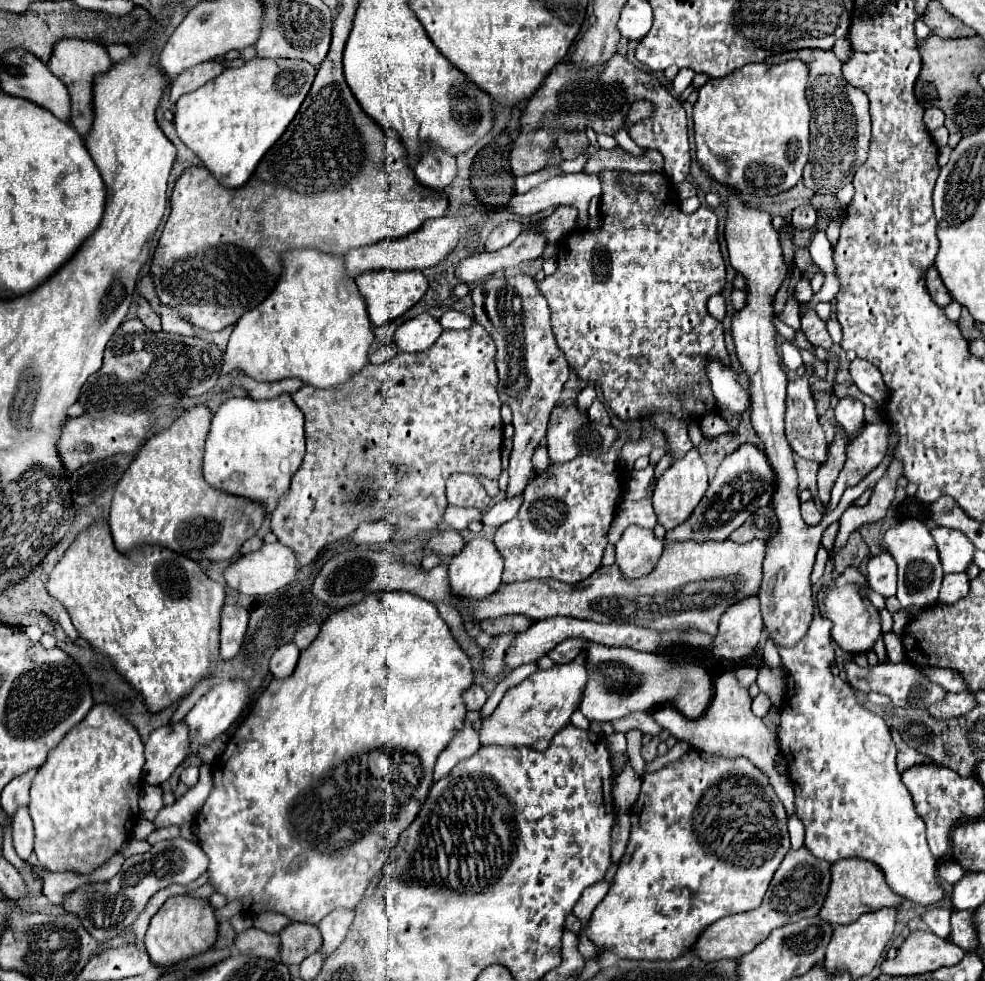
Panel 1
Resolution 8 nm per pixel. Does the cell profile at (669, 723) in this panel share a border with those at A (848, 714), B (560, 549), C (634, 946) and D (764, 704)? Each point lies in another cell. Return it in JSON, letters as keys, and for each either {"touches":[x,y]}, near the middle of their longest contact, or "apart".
{"A":{"touches":[793,791]},"B":"apart","C":{"touches":[755,766]},"D":{"touches":[753,711]}}

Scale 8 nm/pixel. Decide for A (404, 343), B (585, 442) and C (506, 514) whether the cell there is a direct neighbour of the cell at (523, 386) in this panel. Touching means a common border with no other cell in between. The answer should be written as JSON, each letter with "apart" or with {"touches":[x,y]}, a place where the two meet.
{"A":"apart","B":{"touches":[548,424]},"C":{"touches":[515,495]}}

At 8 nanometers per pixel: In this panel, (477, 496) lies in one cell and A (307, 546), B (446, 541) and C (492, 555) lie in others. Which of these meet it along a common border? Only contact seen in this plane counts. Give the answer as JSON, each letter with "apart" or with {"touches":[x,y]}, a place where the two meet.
{"A":{"touches":[450,476]},"B":"apart","C":"apart"}

